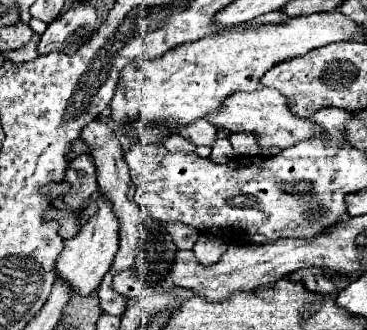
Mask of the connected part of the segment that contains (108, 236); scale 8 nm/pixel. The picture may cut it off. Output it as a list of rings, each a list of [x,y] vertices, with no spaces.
[[[97,194],[95,200],[99,204],[97,214],[87,222],[87,226],[83,226],[81,234],[77,234],[73,240],[65,240],[65,248],[53,266],[57,278],[63,280],[71,288],[71,292],[77,292],[79,296],[93,294],[99,288],[103,276],[109,272],[113,258],[119,250],[119,226],[117,218],[113,216],[111,204],[101,194]]]

